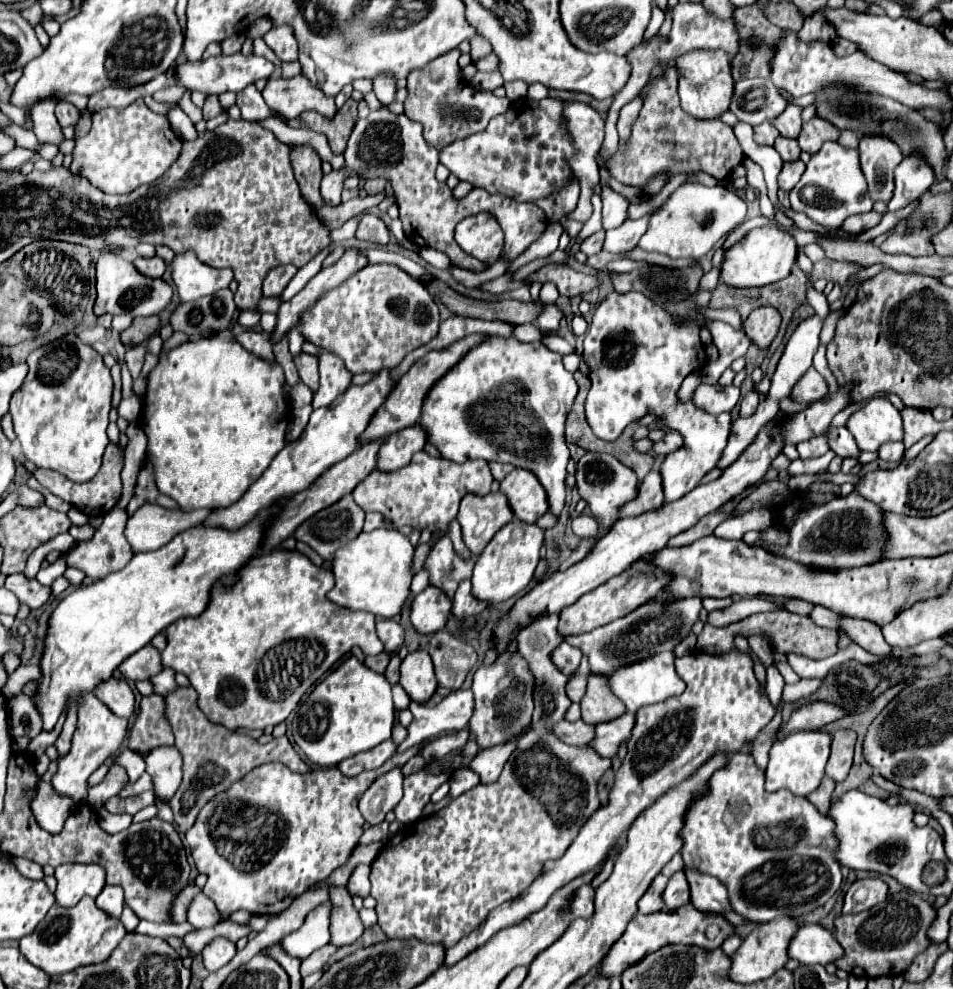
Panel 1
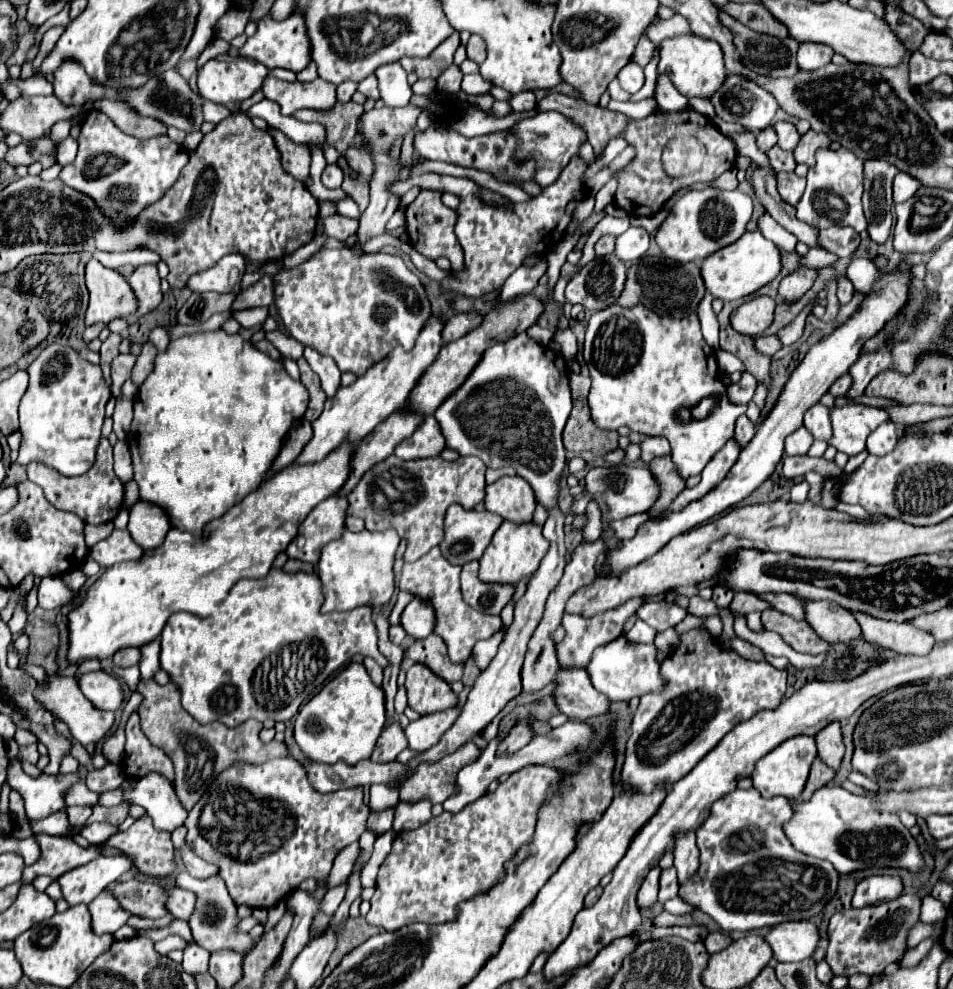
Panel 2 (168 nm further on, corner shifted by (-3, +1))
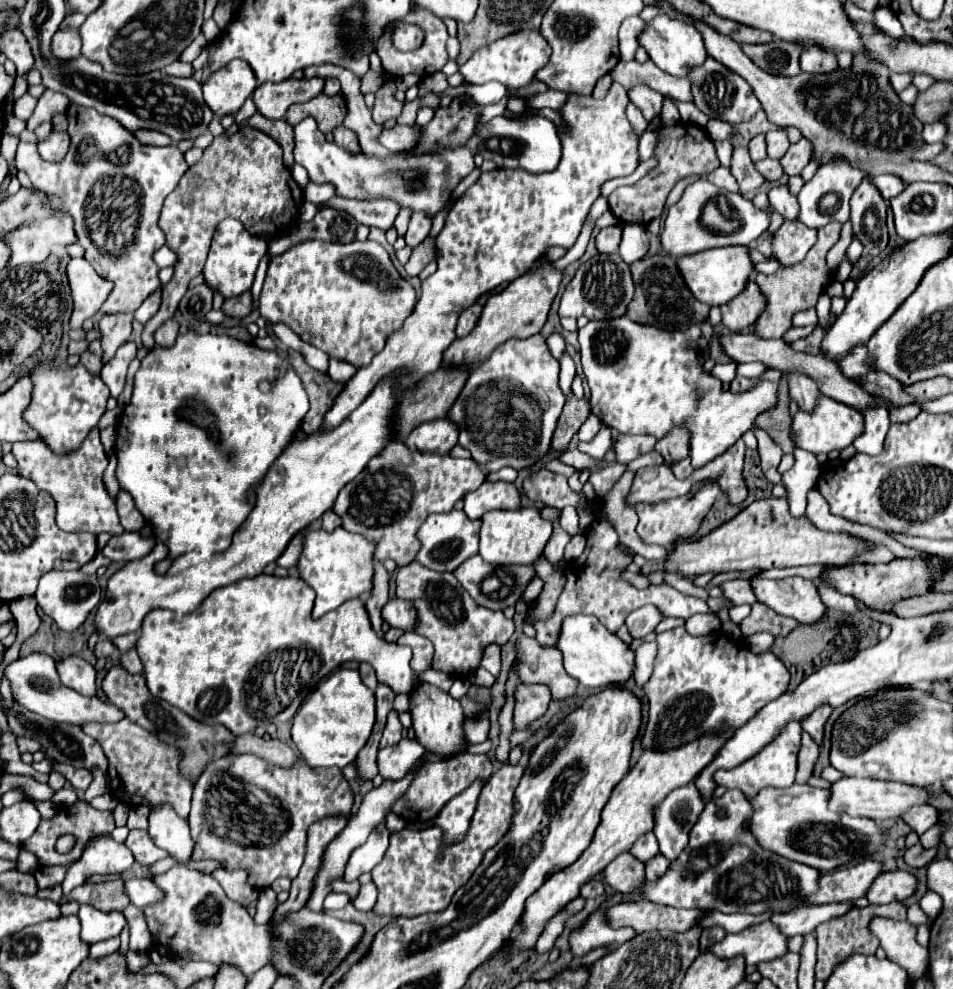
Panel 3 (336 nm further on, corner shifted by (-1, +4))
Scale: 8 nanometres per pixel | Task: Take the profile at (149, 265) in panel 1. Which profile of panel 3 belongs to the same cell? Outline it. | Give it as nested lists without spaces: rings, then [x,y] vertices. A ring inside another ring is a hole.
[[[134,313],[122,315],[102,315],[100,319],[100,343],[102,343],[102,363],[110,361],[116,349],[128,341],[132,331]]]

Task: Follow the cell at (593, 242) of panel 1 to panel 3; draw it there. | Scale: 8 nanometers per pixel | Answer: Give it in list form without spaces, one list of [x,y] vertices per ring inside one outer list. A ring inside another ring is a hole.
[[[618,225],[604,227],[596,237],[596,247],[600,253],[616,253],[622,239],[622,229]]]

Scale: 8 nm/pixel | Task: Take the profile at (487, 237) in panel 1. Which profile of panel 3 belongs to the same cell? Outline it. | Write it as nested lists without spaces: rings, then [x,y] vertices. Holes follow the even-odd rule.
[[[612,83],[604,99],[594,99],[592,95],[576,95],[570,93],[564,107],[562,107],[562,119],[566,129],[558,131],[562,141],[562,159],[558,167],[550,173],[542,175],[530,175],[522,169],[494,169],[488,173],[482,173],[480,179],[464,191],[456,203],[452,205],[446,225],[442,233],[436,237],[436,263],[438,269],[434,275],[422,281],[422,295],[412,311],[412,315],[402,325],[402,331],[396,331],[390,335],[386,347],[372,359],[370,365],[356,371],[356,375],[346,383],[344,391],[336,397],[332,409],[324,417],[322,429],[338,427],[374,389],[374,385],[388,373],[392,373],[398,367],[410,367],[410,377],[404,381],[406,385],[414,383],[416,379],[422,379],[434,371],[438,371],[442,363],[442,353],[450,347],[450,343],[456,339],[454,327],[458,321],[458,315],[476,303],[478,297],[482,297],[488,291],[494,291],[500,285],[506,285],[520,275],[528,273],[532,265],[544,255],[544,249],[552,245],[560,245],[564,249],[570,249],[580,235],[580,229],[590,213],[592,203],[600,197],[600,189],[606,181],[630,175],[638,167],[638,141],[640,137],[634,133],[626,113],[626,91]]]

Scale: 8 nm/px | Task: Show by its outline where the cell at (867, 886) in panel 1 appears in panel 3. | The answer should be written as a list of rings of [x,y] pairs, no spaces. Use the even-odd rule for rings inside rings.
[[[888,871],[882,873],[876,881],[874,887],[868,891],[868,899],[872,905],[884,905],[892,901],[906,901],[908,897],[914,895],[918,887],[918,877],[908,873],[908,871]]]

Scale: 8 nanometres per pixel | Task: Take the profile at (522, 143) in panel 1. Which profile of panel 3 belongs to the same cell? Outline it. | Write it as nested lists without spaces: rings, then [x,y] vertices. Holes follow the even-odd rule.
[[[394,125],[392,129],[382,129],[382,133],[378,135],[378,143],[382,143],[382,147],[386,147],[390,153],[402,153],[408,147],[418,145],[422,133],[418,129],[406,127],[406,125]]]

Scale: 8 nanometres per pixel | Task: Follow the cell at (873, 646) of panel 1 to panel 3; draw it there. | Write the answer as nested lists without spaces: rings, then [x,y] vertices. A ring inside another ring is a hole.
[[[802,577],[772,579],[752,579],[750,587],[758,603],[768,605],[772,611],[784,617],[792,617],[798,623],[816,623],[824,615],[824,603],[812,581]]]

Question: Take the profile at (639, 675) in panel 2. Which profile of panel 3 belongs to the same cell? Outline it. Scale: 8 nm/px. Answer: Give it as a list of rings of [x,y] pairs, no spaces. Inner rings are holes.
[[[570,615],[562,621],[562,631],[558,635],[558,643],[554,645],[564,659],[564,669],[570,677],[574,677],[580,685],[592,689],[604,689],[622,685],[634,667],[634,651],[628,649],[614,633],[606,631],[604,625],[594,615]]]

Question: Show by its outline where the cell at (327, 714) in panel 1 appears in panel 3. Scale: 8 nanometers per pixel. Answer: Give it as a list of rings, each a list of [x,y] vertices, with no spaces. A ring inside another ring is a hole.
[[[338,669],[310,692],[294,717],[292,741],[310,767],[338,767],[352,763],[364,747],[374,725],[374,693],[362,683],[358,671]]]

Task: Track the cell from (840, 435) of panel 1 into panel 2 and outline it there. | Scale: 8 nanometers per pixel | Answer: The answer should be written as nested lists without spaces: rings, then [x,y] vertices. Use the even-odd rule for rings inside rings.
[[[814,404],[806,414],[804,414],[804,426],[812,432],[816,440],[828,442],[832,438],[832,424],[830,424],[830,414],[828,408],[822,404]]]

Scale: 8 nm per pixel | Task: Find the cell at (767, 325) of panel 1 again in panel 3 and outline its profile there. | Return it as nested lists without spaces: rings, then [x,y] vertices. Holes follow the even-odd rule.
[[[756,273],[750,275],[750,283],[746,285],[746,291],[738,295],[738,299],[732,299],[730,303],[724,303],[722,309],[722,325],[734,333],[748,329],[762,309],[766,307],[766,299],[760,293],[760,287],[756,285]]]

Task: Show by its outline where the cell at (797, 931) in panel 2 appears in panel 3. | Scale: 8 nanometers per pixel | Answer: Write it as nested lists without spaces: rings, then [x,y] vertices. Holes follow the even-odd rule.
[[[772,921],[750,925],[740,933],[726,933],[726,937],[706,951],[714,953],[720,959],[734,959],[742,955],[746,965],[758,965],[762,961],[772,961],[788,951],[786,937],[778,931]]]

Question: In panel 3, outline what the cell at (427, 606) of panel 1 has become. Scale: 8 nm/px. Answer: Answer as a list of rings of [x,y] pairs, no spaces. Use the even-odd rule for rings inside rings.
[[[396,597],[396,599],[390,599],[386,603],[386,607],[382,607],[382,619],[390,627],[412,631],[410,627],[414,627],[414,623],[416,623],[416,613],[414,613],[414,607],[410,601]]]

